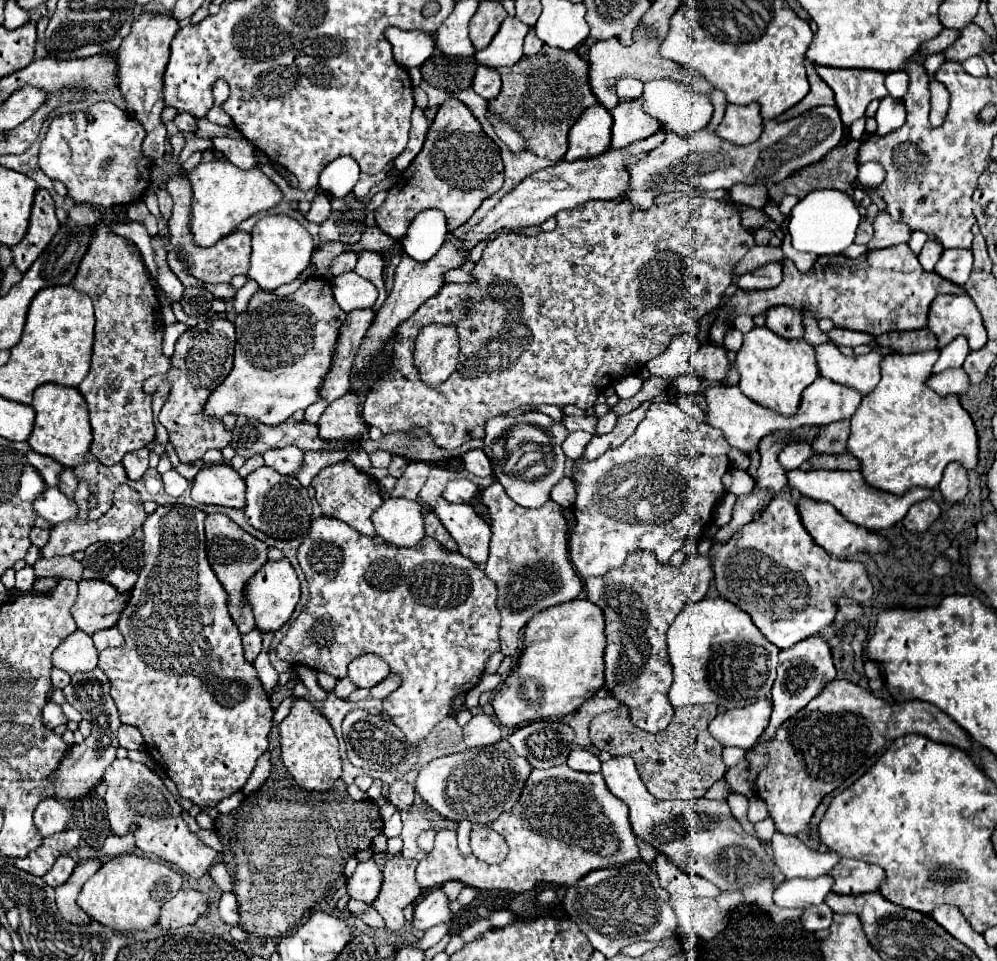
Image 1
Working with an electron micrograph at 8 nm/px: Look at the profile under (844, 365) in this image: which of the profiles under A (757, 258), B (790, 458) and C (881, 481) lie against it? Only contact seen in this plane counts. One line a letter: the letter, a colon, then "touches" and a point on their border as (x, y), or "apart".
A: apart
B: apart
C: touches (879, 380)

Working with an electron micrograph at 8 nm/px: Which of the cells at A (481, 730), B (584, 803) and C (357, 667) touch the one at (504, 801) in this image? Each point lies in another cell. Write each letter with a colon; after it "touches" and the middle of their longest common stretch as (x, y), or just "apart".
A: touches (484, 745)
B: touches (517, 800)
C: apart

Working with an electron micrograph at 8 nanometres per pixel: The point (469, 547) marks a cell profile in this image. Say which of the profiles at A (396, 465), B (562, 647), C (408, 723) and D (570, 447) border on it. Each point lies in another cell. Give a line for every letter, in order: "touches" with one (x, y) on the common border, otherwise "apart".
A: apart
B: apart
C: touches (469, 558)
D: apart

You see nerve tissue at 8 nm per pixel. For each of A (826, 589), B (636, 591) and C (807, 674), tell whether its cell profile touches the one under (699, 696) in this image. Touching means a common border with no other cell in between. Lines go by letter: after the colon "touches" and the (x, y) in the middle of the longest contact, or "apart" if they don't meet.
A: touches (752, 621)
B: touches (667, 651)
C: touches (776, 671)

